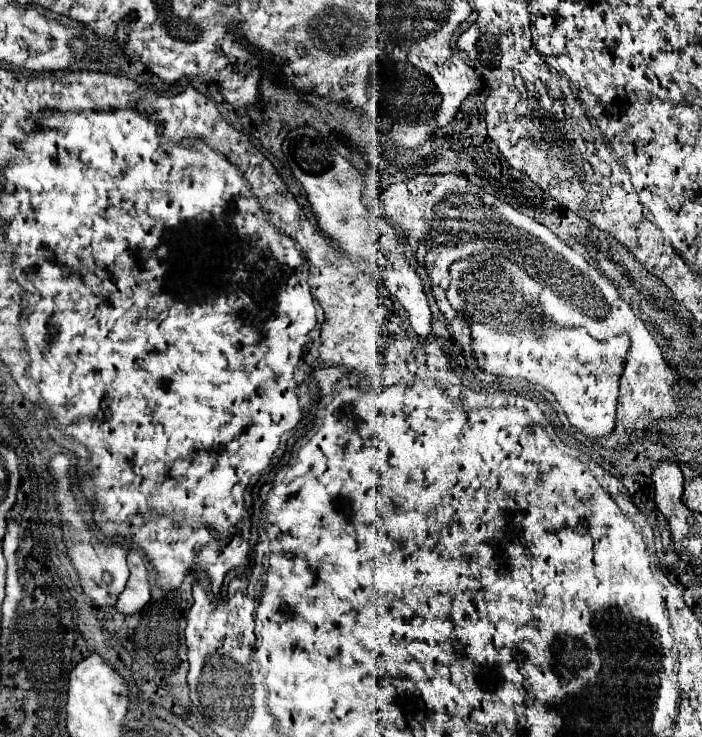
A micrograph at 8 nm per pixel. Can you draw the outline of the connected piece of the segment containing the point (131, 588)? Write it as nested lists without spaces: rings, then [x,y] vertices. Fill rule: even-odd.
[[[131,550],[127,556],[127,566],[129,566],[129,580],[125,590],[119,594],[119,600],[115,604],[115,610],[123,616],[131,616],[139,612],[149,600],[149,576],[147,568],[143,562],[143,556],[137,550]]]

